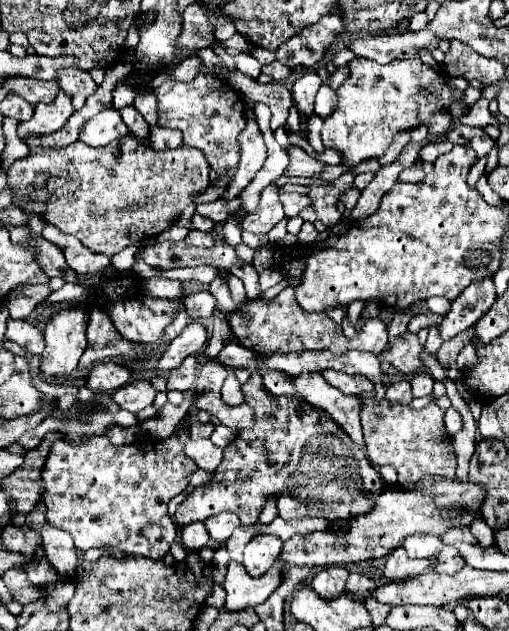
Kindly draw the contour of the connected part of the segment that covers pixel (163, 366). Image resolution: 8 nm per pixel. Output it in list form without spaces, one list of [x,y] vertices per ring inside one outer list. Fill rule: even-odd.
[[[190,322],[182,330],[182,334],[168,344],[166,352],[158,360],[158,370],[168,372],[172,368],[178,368],[186,356],[202,352],[204,346],[206,346],[206,326],[202,322]]]

